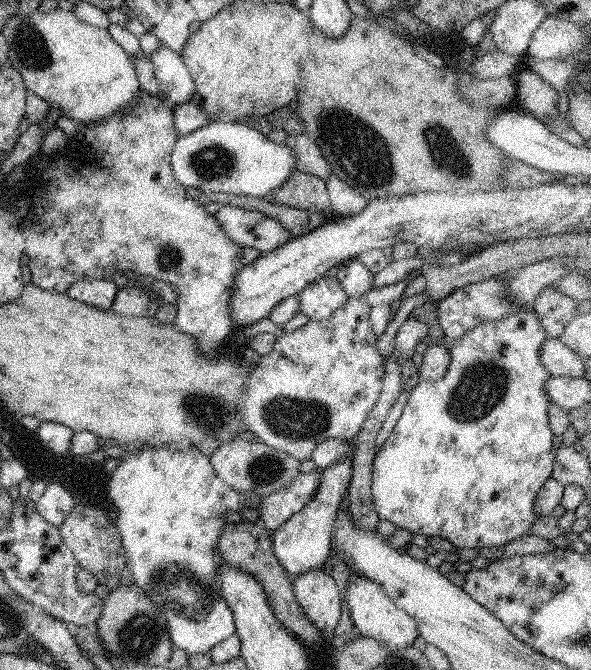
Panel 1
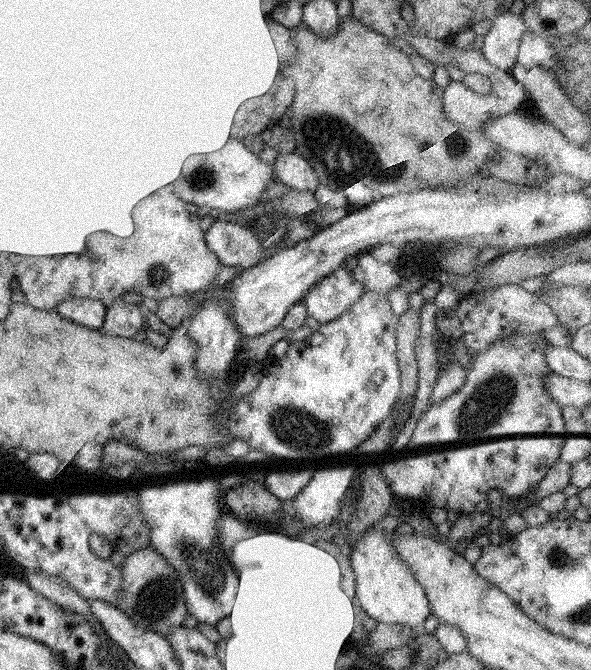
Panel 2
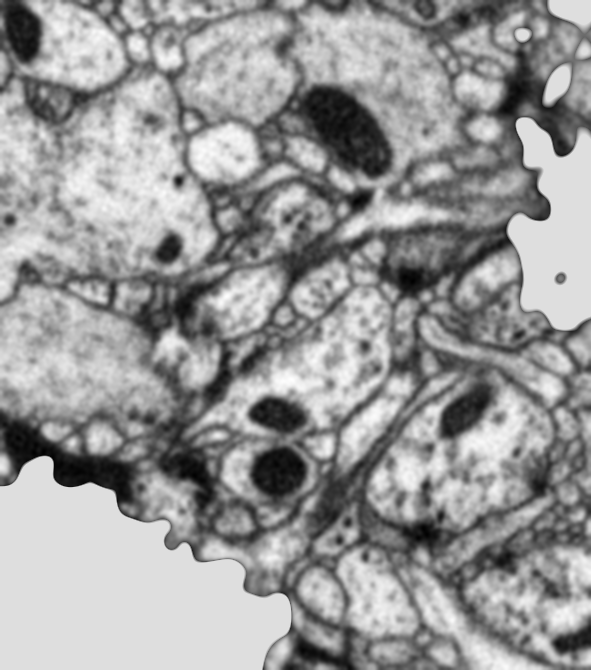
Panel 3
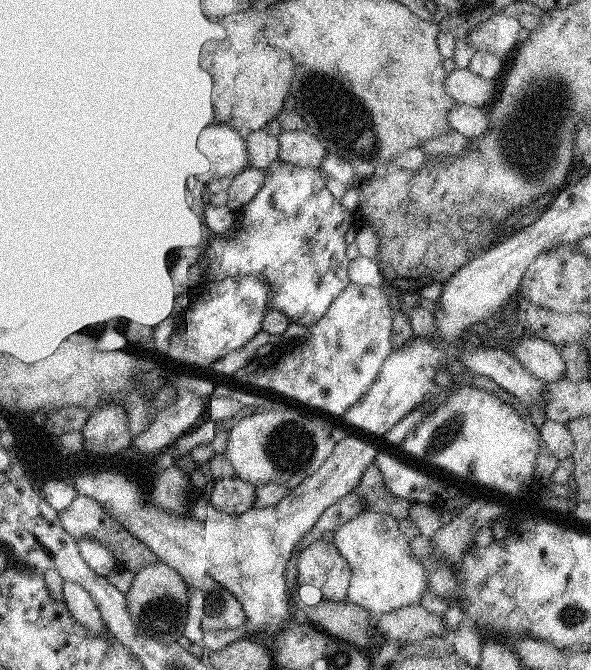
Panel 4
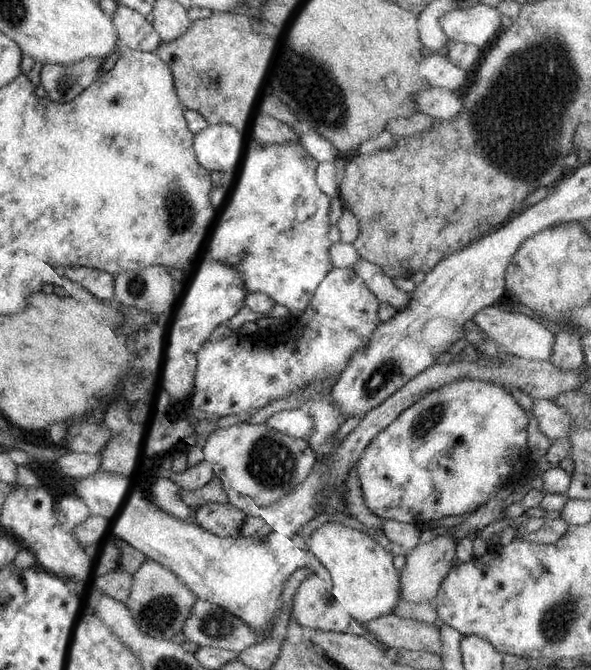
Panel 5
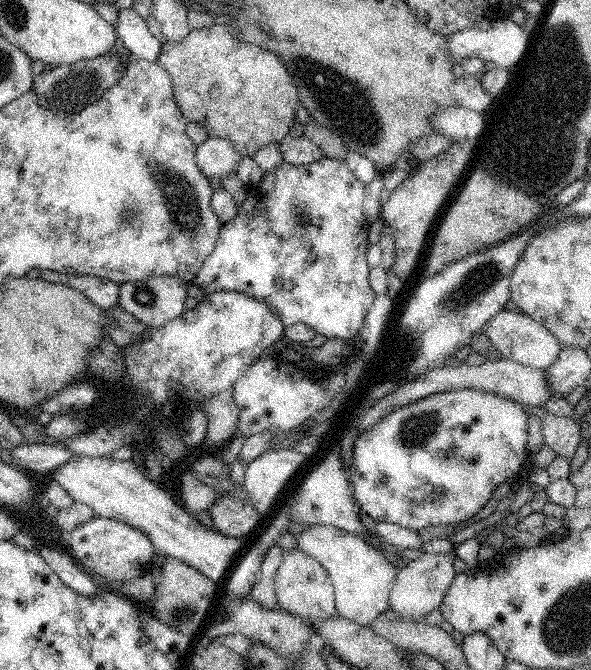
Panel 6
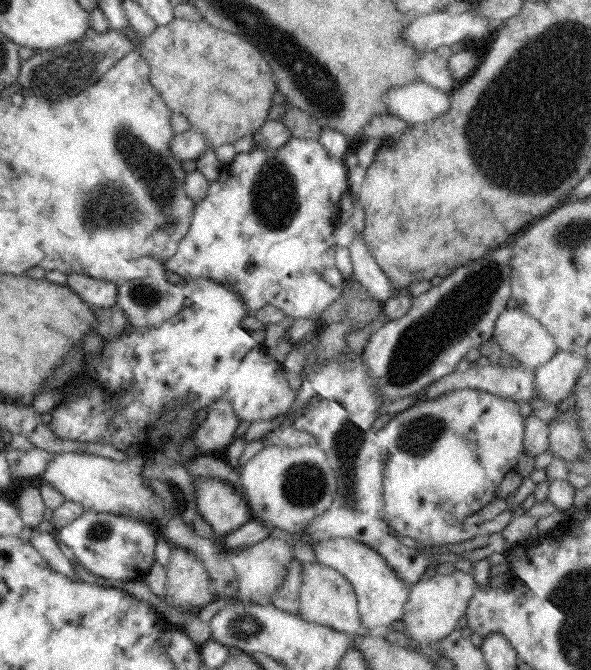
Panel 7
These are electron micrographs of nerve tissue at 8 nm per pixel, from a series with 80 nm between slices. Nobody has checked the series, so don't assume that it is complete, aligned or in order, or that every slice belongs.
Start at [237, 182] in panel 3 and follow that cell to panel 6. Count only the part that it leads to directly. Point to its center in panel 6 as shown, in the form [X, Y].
[218, 158]

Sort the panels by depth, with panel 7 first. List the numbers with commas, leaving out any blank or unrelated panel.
7, 6, 5, 4, 3, 2, 1

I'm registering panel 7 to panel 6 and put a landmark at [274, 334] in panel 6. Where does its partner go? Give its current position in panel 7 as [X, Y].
[244, 315]

